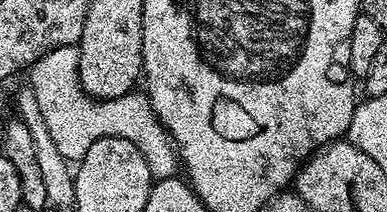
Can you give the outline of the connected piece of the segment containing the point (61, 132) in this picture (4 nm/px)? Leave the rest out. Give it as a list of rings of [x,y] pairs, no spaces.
[[[76,46],[51,49],[27,71],[28,86],[33,88],[35,101],[39,101],[39,110],[51,133],[51,141],[55,141],[59,153],[63,153],[63,157],[70,161],[80,161],[87,149],[95,145],[95,141],[103,137],[119,137],[131,141],[131,145],[143,153],[143,161],[147,161],[147,169],[154,180],[174,178],[179,171],[177,149],[168,129],[153,111],[148,94],[134,89],[114,99],[91,98],[81,88],[77,52]]]

